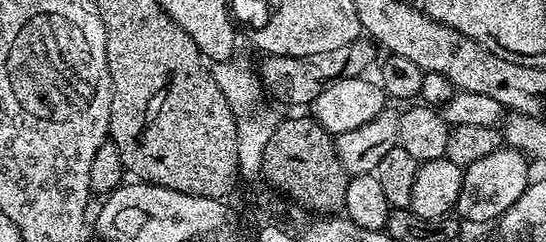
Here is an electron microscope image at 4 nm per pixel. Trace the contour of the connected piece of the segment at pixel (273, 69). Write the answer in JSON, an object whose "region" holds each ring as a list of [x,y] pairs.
{"region":[[[360,39],[345,43],[337,51],[325,51],[325,55],[309,55],[308,57],[273,57],[262,58],[263,62],[257,65],[257,72],[263,82],[264,90],[271,93],[279,101],[288,101],[291,105],[310,106],[317,95],[332,81],[340,77],[362,77],[367,68],[375,61],[377,46],[370,39]]]}

